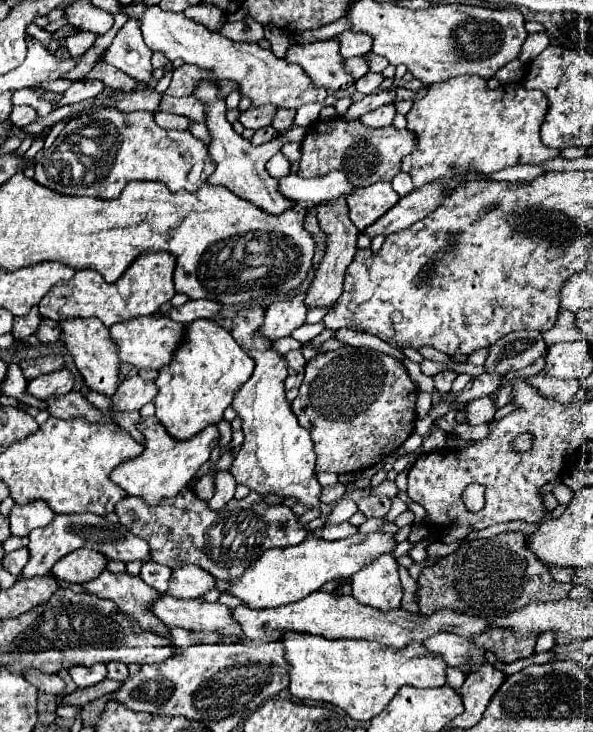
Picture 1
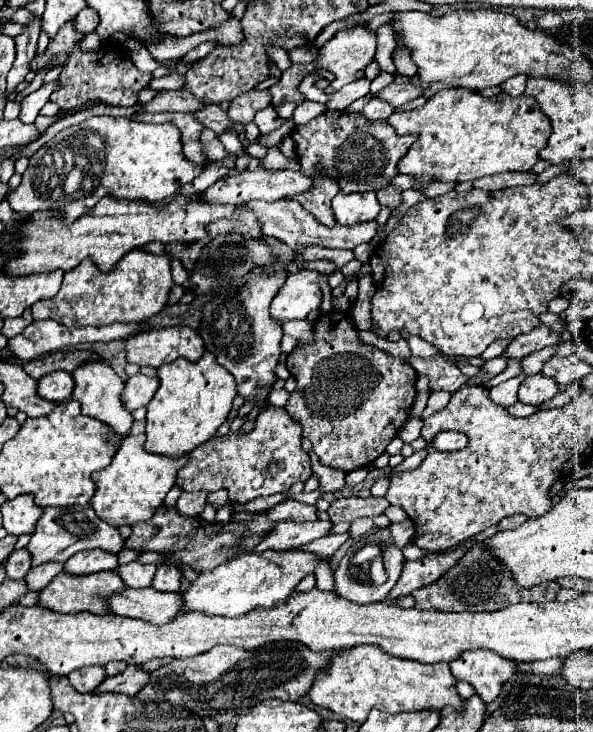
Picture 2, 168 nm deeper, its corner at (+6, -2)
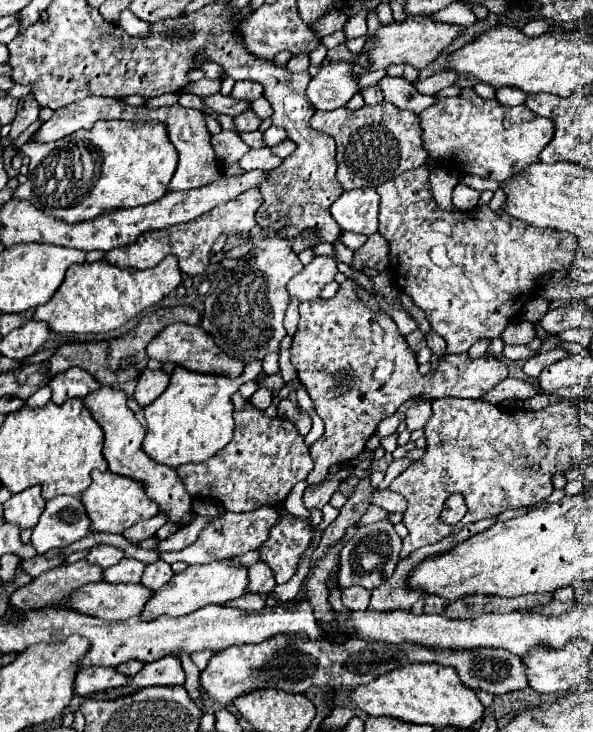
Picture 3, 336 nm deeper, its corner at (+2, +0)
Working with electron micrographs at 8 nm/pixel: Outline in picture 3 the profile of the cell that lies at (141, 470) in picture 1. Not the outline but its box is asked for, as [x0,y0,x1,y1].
[80,471,158,533]

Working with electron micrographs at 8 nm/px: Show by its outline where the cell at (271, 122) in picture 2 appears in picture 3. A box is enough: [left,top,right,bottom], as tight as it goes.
[252,97,272,119]

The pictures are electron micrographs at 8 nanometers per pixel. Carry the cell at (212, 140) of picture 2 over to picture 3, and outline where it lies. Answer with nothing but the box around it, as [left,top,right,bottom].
[238,147,282,171]

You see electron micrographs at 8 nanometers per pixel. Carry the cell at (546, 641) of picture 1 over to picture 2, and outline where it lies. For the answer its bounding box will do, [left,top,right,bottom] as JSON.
[450,651,516,703]

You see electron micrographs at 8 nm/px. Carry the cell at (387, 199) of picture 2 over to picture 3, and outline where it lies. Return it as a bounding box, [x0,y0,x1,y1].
[378,165,576,353]

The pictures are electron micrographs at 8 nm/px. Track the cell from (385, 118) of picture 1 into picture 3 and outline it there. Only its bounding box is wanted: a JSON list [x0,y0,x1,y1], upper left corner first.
[360,85,384,105]

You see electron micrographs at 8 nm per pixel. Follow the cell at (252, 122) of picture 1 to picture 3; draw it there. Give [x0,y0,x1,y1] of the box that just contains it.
[232,81,262,101]

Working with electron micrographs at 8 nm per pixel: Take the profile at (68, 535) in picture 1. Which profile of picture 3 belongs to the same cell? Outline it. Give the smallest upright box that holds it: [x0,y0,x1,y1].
[32,495,90,555]

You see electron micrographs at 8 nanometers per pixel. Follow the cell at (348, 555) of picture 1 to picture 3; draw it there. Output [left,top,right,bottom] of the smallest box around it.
[140,561,248,619]

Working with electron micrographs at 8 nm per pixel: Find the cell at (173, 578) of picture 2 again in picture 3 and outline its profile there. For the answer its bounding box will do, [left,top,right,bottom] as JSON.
[140,561,172,591]

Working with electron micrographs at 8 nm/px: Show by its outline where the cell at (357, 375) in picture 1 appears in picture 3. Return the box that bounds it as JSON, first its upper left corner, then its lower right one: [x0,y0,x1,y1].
[290,279,508,485]

